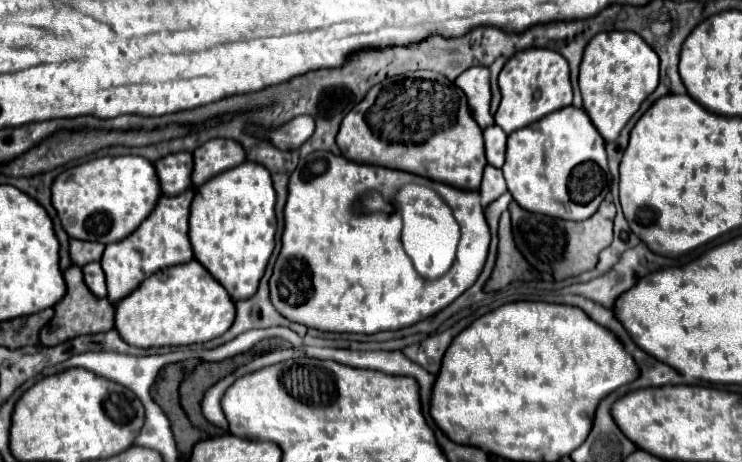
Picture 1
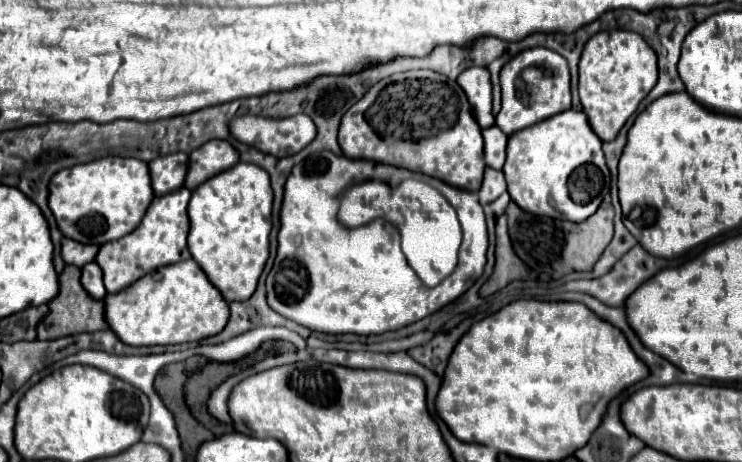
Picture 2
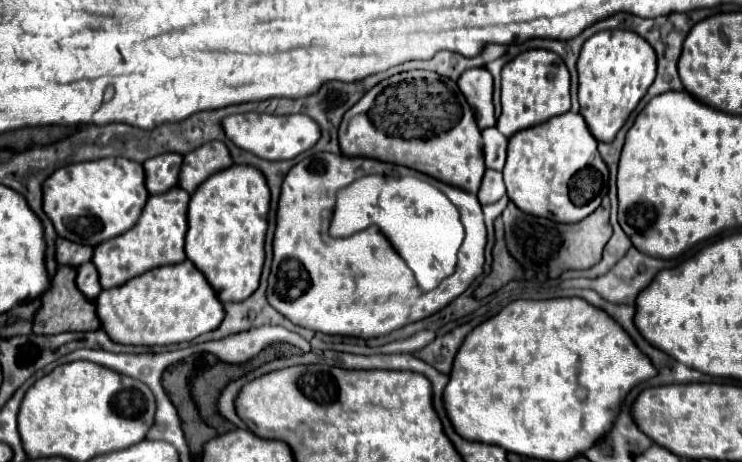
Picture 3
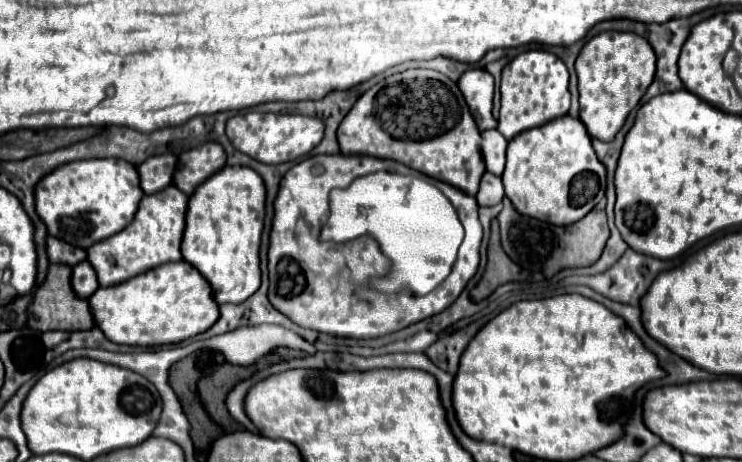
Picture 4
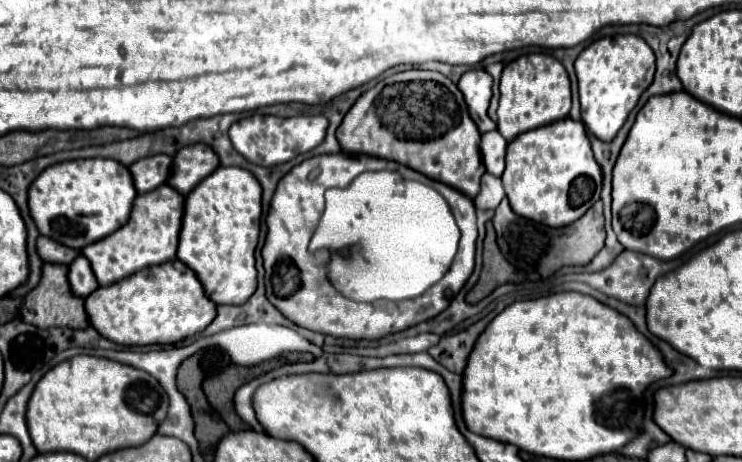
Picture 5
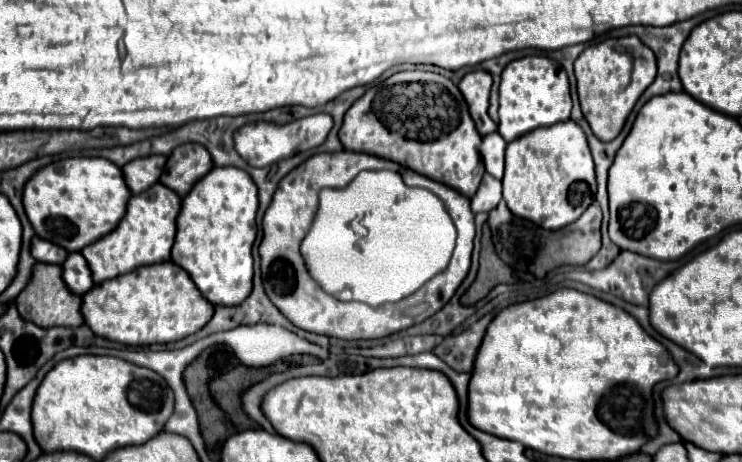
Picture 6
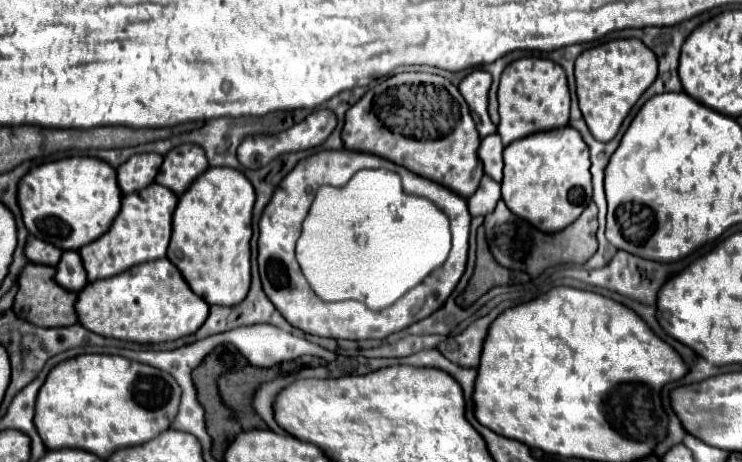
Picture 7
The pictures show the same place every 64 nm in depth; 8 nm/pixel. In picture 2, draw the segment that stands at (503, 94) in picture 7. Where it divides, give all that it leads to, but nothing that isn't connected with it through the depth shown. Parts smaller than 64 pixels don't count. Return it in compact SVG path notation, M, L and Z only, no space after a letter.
M530 48L514 56L500 72L502 110L496 126L506 134L514 134L558 112L570 110L570 72L566 60L548 48Z

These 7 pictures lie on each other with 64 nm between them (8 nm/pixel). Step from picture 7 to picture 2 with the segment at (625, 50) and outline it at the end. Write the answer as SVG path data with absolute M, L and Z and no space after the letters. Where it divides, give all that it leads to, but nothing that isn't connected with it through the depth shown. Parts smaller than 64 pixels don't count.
M604 30L594 34L582 52L580 64L580 102L582 112L602 142L616 138L626 120L636 112L658 80L656 52L646 40L630 30Z

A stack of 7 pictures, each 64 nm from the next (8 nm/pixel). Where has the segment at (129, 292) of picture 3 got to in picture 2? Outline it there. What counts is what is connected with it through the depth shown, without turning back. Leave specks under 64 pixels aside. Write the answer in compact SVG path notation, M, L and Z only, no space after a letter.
M194 260L162 266L128 288L104 296L104 318L116 338L130 346L182 344L214 336L228 322L228 302Z

